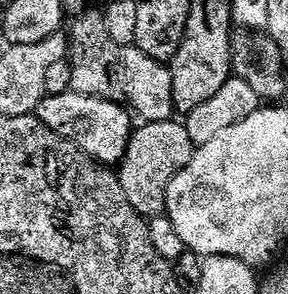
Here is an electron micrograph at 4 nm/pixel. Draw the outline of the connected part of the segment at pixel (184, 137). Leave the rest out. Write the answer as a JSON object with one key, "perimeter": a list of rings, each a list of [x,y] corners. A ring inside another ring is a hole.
{"perimeter":[[[169,121],[167,123],[144,123],[132,132],[126,145],[124,159],[118,165],[118,174],[122,193],[126,193],[126,201],[143,215],[145,220],[159,219],[165,214],[164,202],[170,189],[170,181],[190,165],[192,154],[196,152],[197,144],[190,141],[190,133],[183,122]]]}

